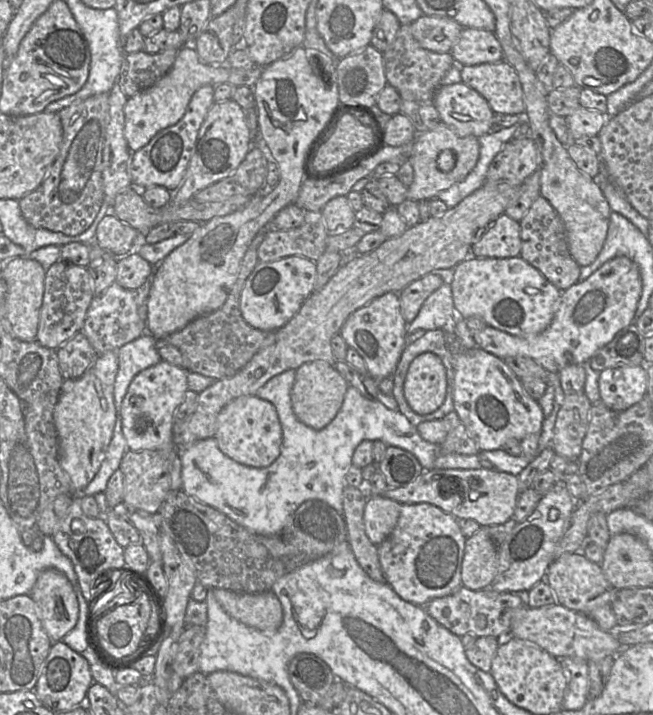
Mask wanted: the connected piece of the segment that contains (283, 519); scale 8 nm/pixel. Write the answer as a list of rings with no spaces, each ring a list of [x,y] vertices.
[[[290,369],[271,378],[256,392],[260,399],[271,402],[276,408],[282,427],[282,446],[279,457],[265,468],[248,467],[226,456],[218,447],[215,438],[206,438],[187,448],[182,448],[182,490],[217,510],[221,511],[242,527],[260,534],[276,535],[288,523],[289,517],[305,501],[318,499],[326,502],[343,514],[343,491],[346,487],[345,476],[352,466],[352,456],[357,446],[364,440],[381,440],[387,446],[396,446],[411,452],[425,470],[432,469],[479,469],[478,455],[458,453],[441,454],[439,444],[424,440],[407,417],[399,410],[391,410],[378,399],[364,397],[355,387],[349,386],[343,404],[335,418],[323,429],[315,430],[297,419],[293,412],[291,390],[294,385],[296,370]]]

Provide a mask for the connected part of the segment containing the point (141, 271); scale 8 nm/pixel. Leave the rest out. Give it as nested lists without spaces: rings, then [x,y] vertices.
[[[128,253],[117,260],[116,283],[129,290],[137,290],[147,280],[152,279],[154,266],[138,253]]]

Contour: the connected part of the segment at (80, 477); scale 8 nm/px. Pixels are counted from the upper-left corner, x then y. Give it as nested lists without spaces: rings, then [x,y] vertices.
[[[114,350],[99,354],[94,364],[77,379],[64,379],[59,400],[54,409],[54,425],[58,435],[59,460],[62,469],[72,482],[71,495],[82,494],[98,472],[111,441],[115,423],[116,409],[114,404],[114,383],[118,372],[118,357]]]

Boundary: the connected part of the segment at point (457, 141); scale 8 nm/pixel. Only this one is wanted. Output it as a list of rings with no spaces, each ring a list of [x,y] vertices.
[[[446,125],[418,133],[409,158],[414,170],[414,179],[408,187],[407,199],[431,200],[436,198],[441,191],[463,181],[476,166],[479,150],[480,145],[477,137],[472,135],[460,137]]]

